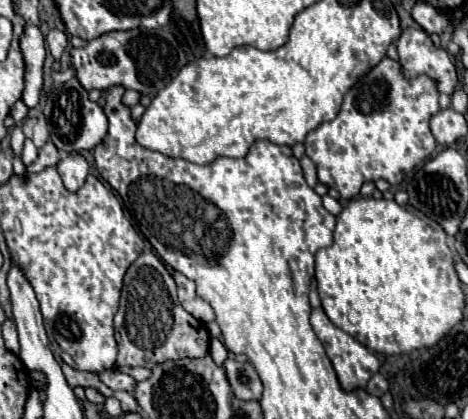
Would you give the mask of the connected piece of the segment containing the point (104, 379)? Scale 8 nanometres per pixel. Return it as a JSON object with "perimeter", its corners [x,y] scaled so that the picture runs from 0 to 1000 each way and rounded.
{"perimeter":[[[233,881],[233,885],[216,885],[212,890],[212,905],[216,914],[224,914],[233,928],[250,933],[250,928],[267,928],[276,938],[284,938],[288,928],[288,909],[284,900],[271,900],[267,890],[254,890],[250,881]]]}

